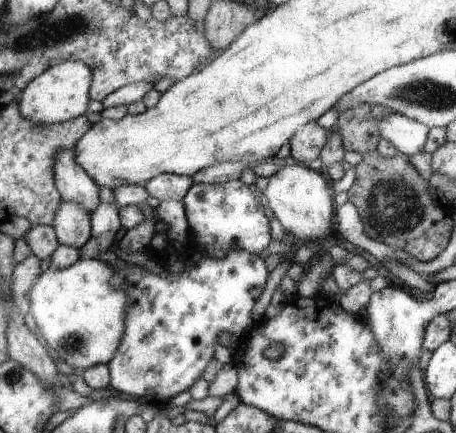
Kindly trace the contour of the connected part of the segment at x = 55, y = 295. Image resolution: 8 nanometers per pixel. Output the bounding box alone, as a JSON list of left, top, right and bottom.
[30,257,129,373]

